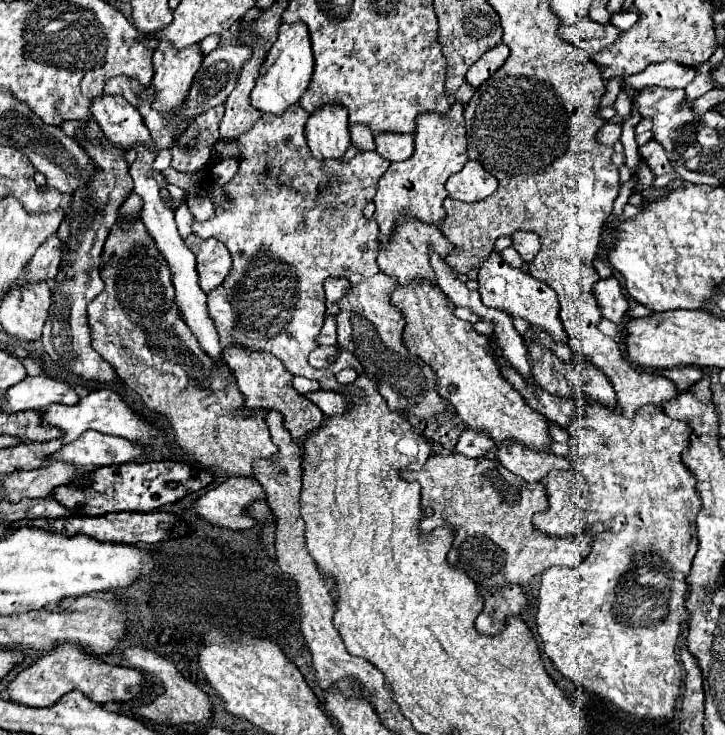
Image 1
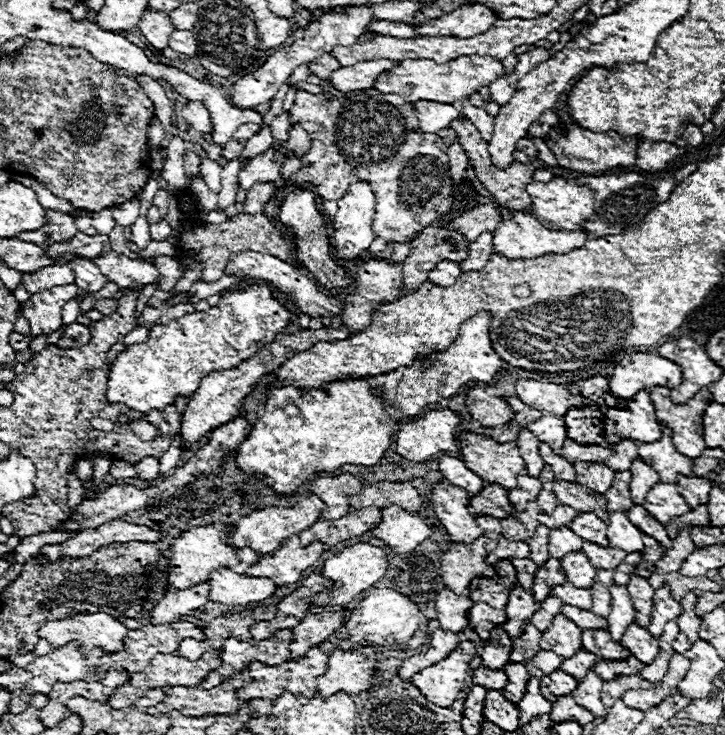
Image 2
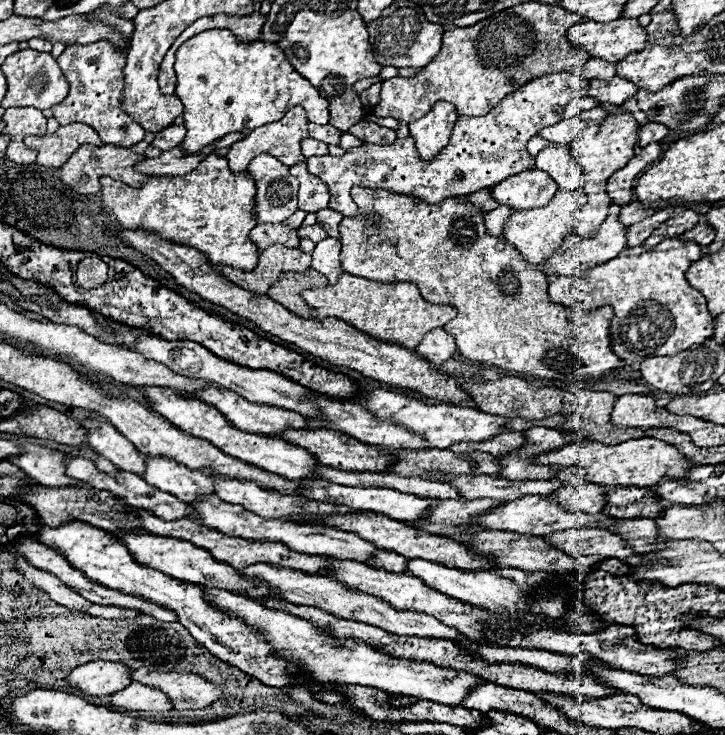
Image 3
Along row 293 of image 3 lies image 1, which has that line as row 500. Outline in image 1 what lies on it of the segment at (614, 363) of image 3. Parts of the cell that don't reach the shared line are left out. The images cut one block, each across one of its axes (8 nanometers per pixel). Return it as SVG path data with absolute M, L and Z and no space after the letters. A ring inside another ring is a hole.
M450 454L450 456L430 456L428 462L424 464L422 470L418 472L402 472L400 474L404 480L416 480L422 490L422 500L420 506L422 510L432 510L432 516L424 516L420 520L420 534L428 536L434 528L438 526L450 526L454 530L454 544L448 552L448 562L452 568L464 570L472 580L484 588L502 588L508 584L518 584L524 586L534 578L536 574L542 574L544 570L552 566L568 566L574 568L578 566L590 552L590 534L578 534L572 538L550 538L542 532L538 532L532 526L532 516L536 512L546 512L548 510L548 498L546 490L540 482L528 484L510 470L506 470L500 462L488 460L488 458L468 458L462 454Z

